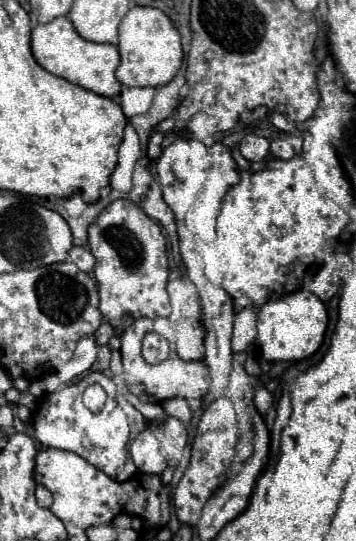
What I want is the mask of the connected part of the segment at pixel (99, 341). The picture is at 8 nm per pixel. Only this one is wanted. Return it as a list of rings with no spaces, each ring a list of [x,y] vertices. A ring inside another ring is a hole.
[[[102,323],[98,329],[96,329],[96,333],[94,333],[94,341],[96,341],[96,345],[98,347],[104,347],[110,339],[114,337],[114,331],[112,331],[112,327],[108,327],[108,323]]]

